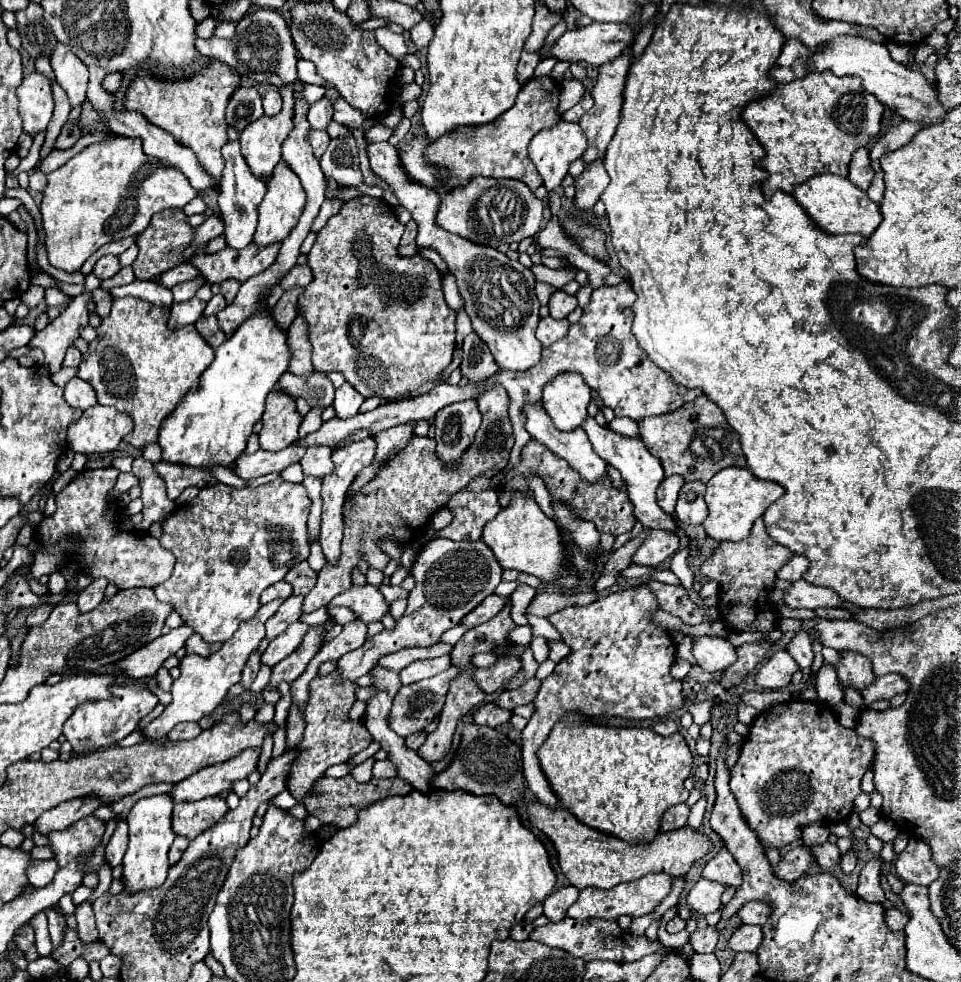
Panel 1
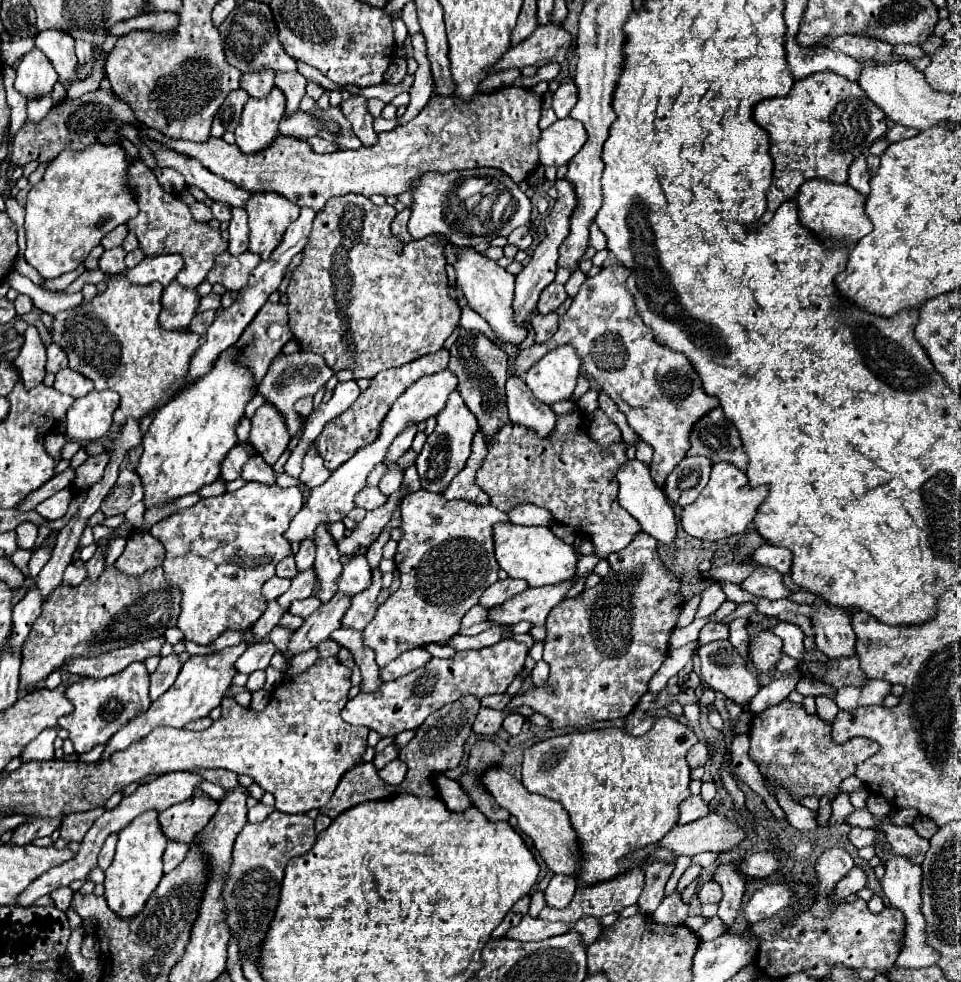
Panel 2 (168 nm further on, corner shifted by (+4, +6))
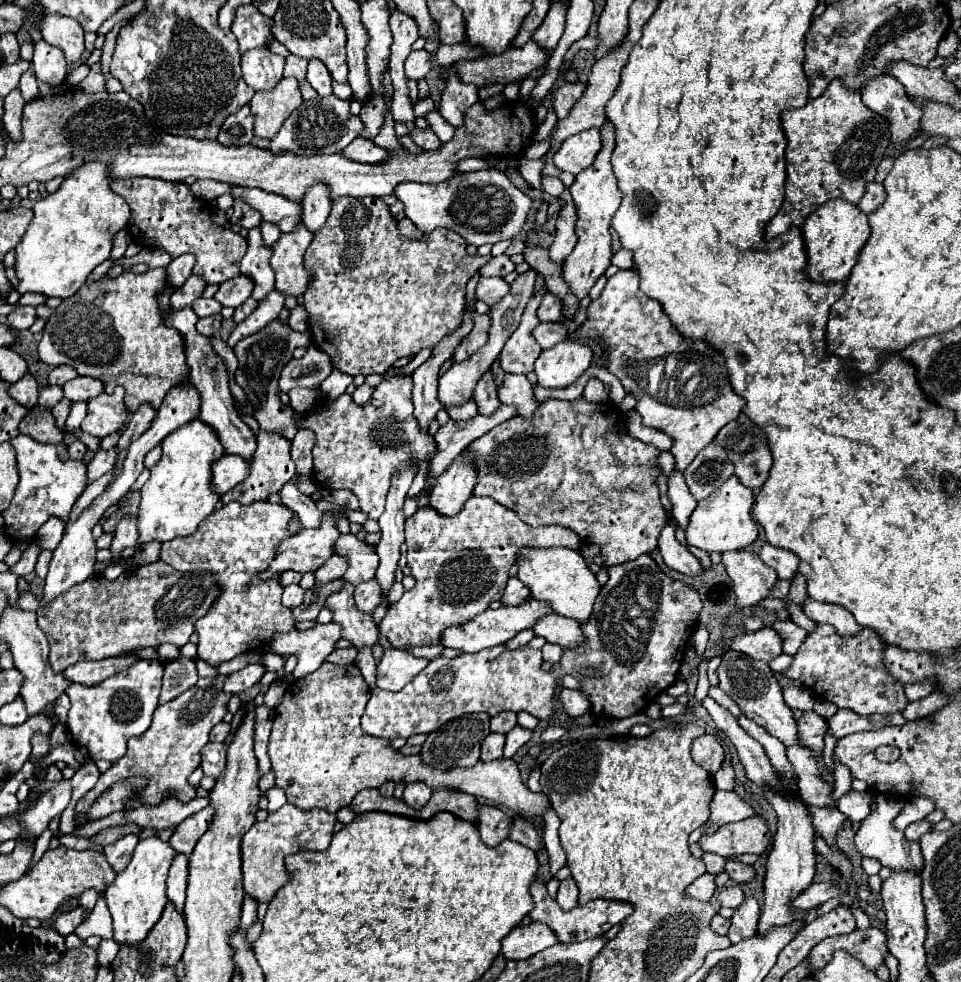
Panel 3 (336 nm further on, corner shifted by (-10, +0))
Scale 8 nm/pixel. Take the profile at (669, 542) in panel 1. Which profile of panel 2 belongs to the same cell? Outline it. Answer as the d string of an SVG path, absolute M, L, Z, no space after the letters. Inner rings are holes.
M644 532L636 534L630 546L608 556L610 574L604 576L598 586L584 590L582 596L562 600L556 608L552 608L546 620L548 638L544 642L544 662L552 664L548 686L534 686L526 694L514 696L516 702L506 706L510 712L516 710L516 704L526 704L548 716L552 720L552 728L564 728L624 718L634 710L638 700L648 692L650 678L658 672L668 656L668 638L686 602L686 598L680 594L680 580L664 568L658 558L656 544L658 542L652 536Z

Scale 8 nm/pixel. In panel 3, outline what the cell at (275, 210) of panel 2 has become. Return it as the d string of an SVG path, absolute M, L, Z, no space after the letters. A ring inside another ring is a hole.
M298 222L292 232L282 232L278 242L272 246L274 254L270 258L270 266L276 274L276 288L284 296L300 296L308 286L310 272L304 270L304 254L312 238L314 234Z

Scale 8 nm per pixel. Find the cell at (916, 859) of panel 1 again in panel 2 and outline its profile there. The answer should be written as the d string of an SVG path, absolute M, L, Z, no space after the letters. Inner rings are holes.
M886 824L884 826L886 840L892 844L892 850L906 856L914 864L922 864L924 854L928 850L928 840L918 836L918 832L912 826L896 826L896 824Z

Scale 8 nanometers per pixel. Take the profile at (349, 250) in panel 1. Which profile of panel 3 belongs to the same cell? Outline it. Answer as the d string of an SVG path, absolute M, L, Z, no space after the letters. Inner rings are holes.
M338 198L338 202L332 202L326 226L314 236L304 258L306 270L310 270L304 308L308 312L312 344L330 356L336 370L350 376L384 374L400 358L416 356L424 348L434 350L438 342L462 326L466 282L491 257L468 256L466 240L452 230L434 230L422 242L408 240L398 232L398 220L382 198Z

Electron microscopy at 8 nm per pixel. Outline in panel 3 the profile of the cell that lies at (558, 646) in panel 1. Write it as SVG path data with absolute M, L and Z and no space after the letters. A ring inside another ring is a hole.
M530 598L530 600L526 600L518 606L500 606L498 610L488 608L482 614L478 614L478 618L474 618L472 622L466 622L466 626L446 630L444 636L442 636L442 646L456 648L456 650L462 650L462 652L480 652L484 648L492 648L492 646L508 642L518 632L532 628L540 618L544 618L552 612L554 610L552 610L550 602L542 602L542 600L534 600L534 598Z

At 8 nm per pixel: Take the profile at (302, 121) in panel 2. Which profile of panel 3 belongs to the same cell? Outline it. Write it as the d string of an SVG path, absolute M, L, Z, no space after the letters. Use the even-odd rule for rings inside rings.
M326 96L326 98L314 98L306 100L290 118L284 122L282 130L270 140L262 142L254 137L250 144L262 146L268 150L292 150L298 156L310 156L310 154L336 154L340 152L346 144L350 144L354 138L360 138L364 132L364 124L360 116L350 114L350 102L340 100L336 96Z

